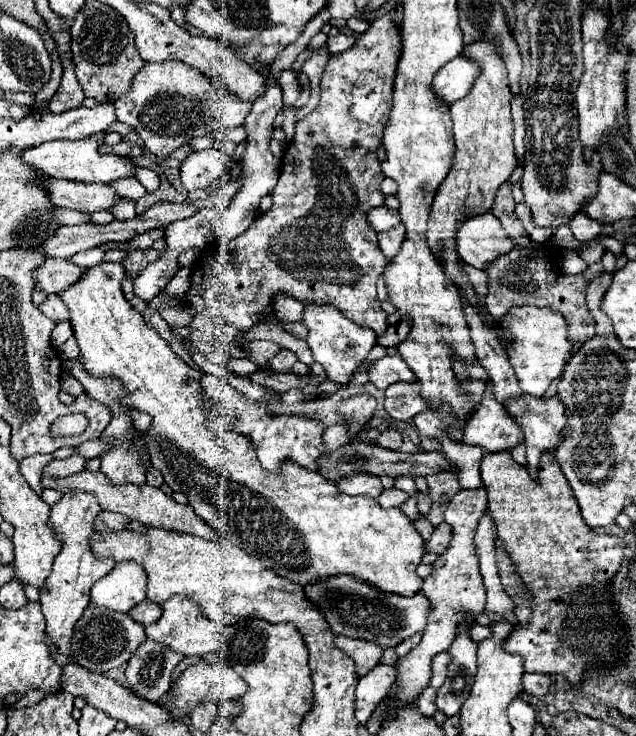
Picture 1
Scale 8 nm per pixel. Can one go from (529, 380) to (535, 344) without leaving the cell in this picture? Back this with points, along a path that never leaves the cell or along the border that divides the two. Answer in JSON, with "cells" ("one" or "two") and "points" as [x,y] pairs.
{"cells":"one","points":[[534,362]]}

